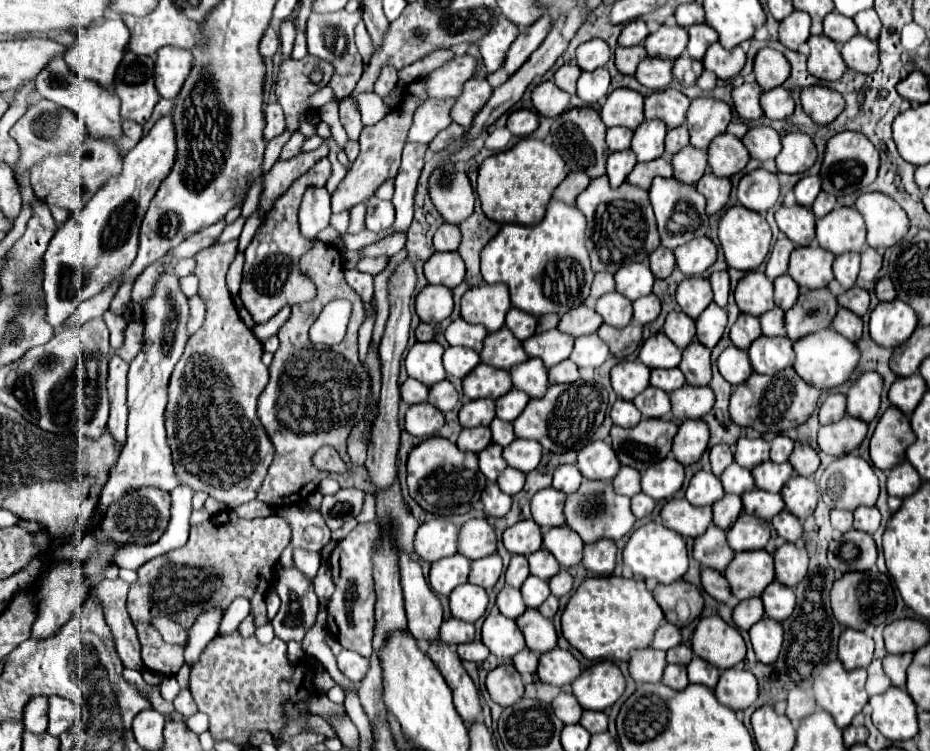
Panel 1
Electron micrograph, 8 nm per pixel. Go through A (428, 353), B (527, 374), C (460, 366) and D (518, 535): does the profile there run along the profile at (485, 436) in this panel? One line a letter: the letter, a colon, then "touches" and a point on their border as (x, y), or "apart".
A: apart
B: apart
C: apart
D: apart

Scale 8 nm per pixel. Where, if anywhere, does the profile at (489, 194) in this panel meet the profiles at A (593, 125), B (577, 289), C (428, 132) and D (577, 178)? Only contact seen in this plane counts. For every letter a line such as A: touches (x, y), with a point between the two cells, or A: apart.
A: touches (560, 156)
B: touches (530, 224)
C: apart
D: touches (559, 184)

